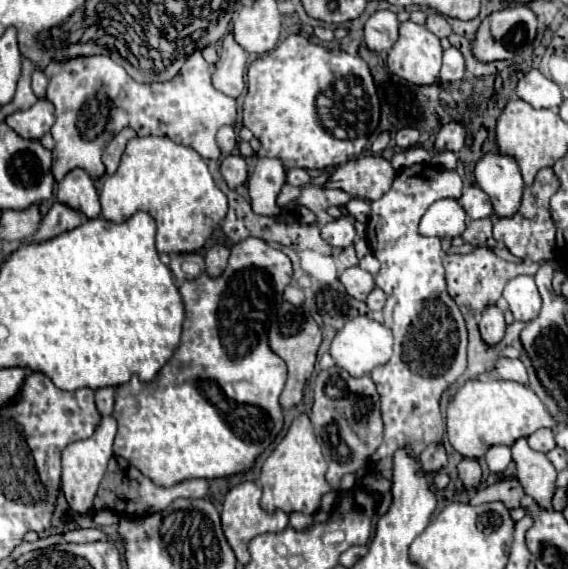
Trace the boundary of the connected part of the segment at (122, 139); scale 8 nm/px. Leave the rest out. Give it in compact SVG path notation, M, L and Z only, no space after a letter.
M125 128L125 130L121 130L111 142L109 142L109 146L105 148L105 152L103 152L103 164L105 164L105 168L107 168L107 176L111 176L111 174L115 174L115 170L117 170L117 166L119 166L119 160L121 160L121 154L123 154L123 150L125 150L125 144L131 140L131 138L135 138L137 134L131 130L131 128Z

